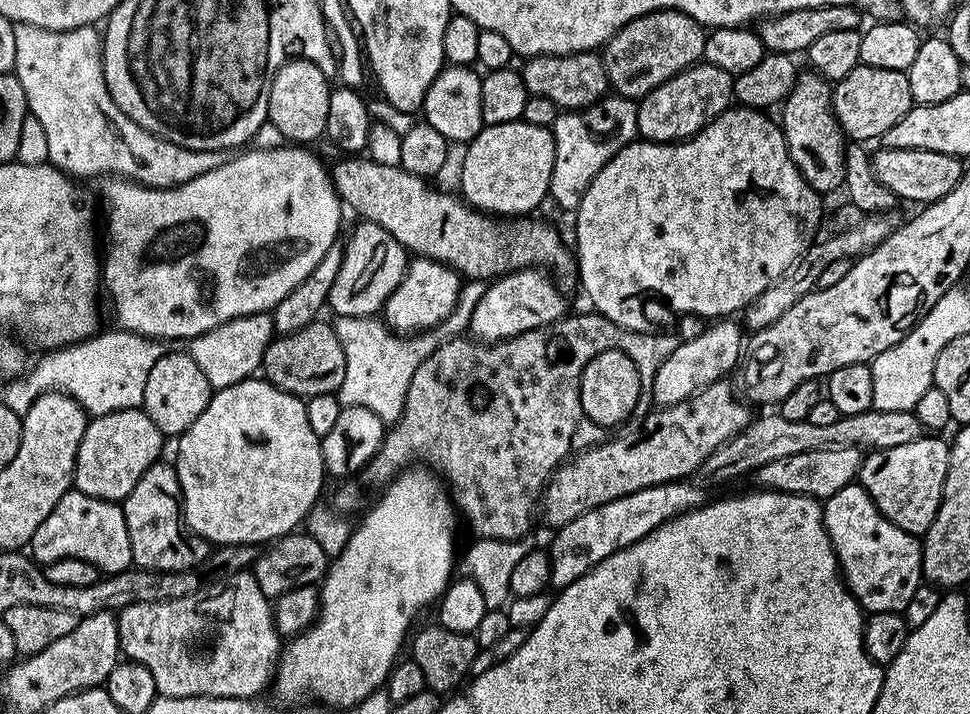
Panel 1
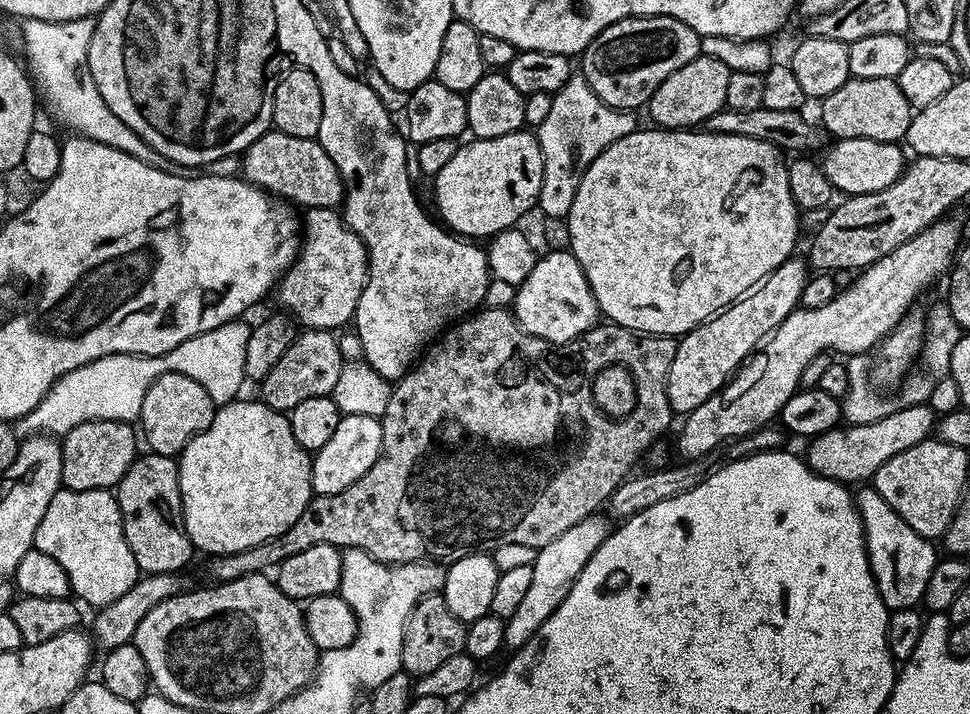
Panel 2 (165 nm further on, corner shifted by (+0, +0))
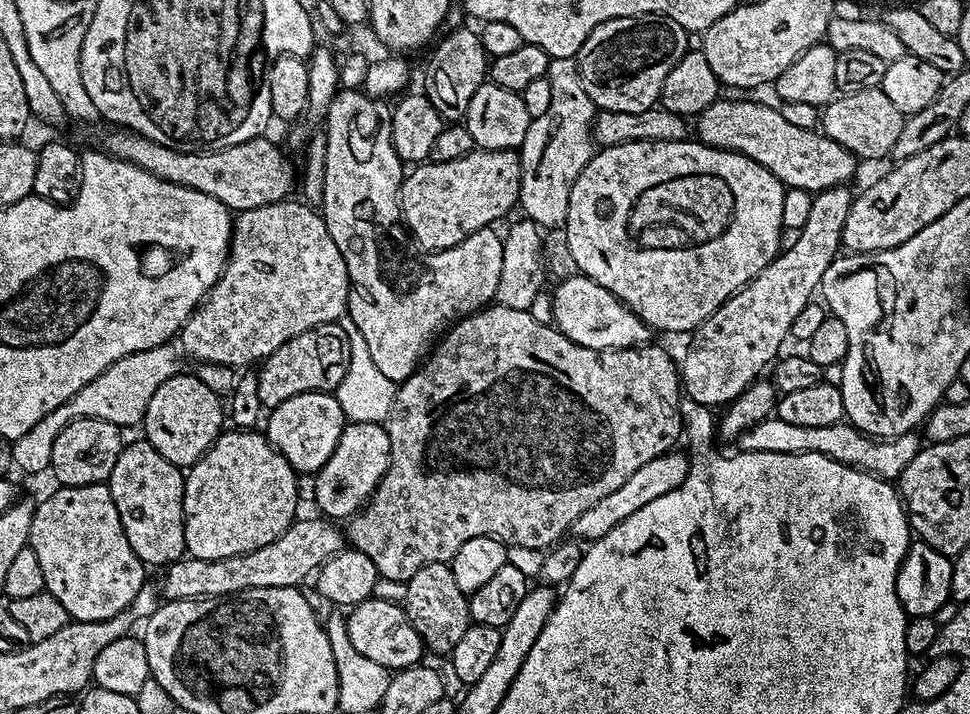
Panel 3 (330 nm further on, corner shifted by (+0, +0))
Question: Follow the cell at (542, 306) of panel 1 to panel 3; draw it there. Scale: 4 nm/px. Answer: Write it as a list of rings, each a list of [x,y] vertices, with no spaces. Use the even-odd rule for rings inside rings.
[[[577,274],[559,281],[552,292],[553,321],[566,338],[587,348],[638,348],[653,339],[653,329],[634,314],[606,286]]]

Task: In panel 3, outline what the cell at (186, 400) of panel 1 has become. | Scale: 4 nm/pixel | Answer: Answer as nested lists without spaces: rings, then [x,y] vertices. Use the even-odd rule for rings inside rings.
[[[194,374],[184,375],[172,376],[154,390],[154,398],[150,398],[142,421],[143,439],[152,444],[162,458],[177,466],[191,466],[200,459],[226,424],[226,412],[218,393]]]

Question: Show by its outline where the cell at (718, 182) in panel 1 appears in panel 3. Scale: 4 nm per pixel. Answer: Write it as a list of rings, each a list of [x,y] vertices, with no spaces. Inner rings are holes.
[[[685,138],[674,142],[630,142],[615,144],[613,148],[600,148],[592,160],[578,174],[578,182],[574,182],[574,190],[570,190],[570,210],[562,227],[570,238],[570,251],[574,254],[577,269],[589,276],[598,286],[606,286],[610,294],[617,296],[631,312],[638,314],[648,327],[660,332],[688,332],[700,327],[709,320],[720,307],[749,284],[781,251],[780,232],[784,228],[782,222],[782,198],[785,185],[781,184],[770,170],[758,166],[750,158],[737,152],[727,152],[725,148],[711,148],[695,138]]]

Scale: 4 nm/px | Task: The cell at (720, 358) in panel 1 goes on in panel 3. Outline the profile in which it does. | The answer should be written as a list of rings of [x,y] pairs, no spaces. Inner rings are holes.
[[[837,186],[815,193],[810,206],[810,218],[806,226],[795,233],[796,241],[789,248],[787,245],[775,260],[769,262],[766,270],[759,272],[749,284],[733,294],[709,320],[705,320],[695,329],[691,337],[692,349],[685,354],[684,364],[682,360],[682,388],[688,398],[704,405],[727,406],[754,383],[763,373],[760,371],[764,367],[767,369],[781,355],[780,347],[783,346],[784,339],[789,339],[794,318],[798,318],[802,306],[809,304],[817,295],[822,274],[826,274],[826,270],[841,251],[840,235],[844,229],[846,214],[850,214],[850,206],[854,199],[854,192],[850,189],[848,186]]]

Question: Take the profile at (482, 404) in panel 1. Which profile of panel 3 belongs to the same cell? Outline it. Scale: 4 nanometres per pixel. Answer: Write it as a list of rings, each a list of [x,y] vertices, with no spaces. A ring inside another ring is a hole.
[[[493,303],[455,321],[440,337],[422,366],[397,387],[394,406],[386,421],[390,438],[388,469],[368,503],[347,521],[347,543],[374,562],[377,577],[401,582],[407,582],[422,566],[448,564],[454,554],[458,554],[462,542],[470,542],[470,538],[495,538],[506,546],[551,549],[571,529],[572,523],[581,514],[586,514],[590,506],[594,506],[594,502],[606,498],[606,494],[614,494],[614,490],[624,485],[640,467],[646,466],[646,462],[677,447],[676,439],[678,442],[682,436],[679,412],[681,397],[681,369],[677,361],[676,364],[672,361],[671,354],[659,348],[656,342],[642,344],[638,348],[578,346],[561,334],[559,328],[532,318],[529,311]]]

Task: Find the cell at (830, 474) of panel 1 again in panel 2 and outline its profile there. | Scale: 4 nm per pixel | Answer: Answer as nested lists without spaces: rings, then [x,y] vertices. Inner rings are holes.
[[[915,404],[906,408],[898,406],[878,422],[837,426],[826,434],[811,437],[807,441],[806,463],[810,470],[822,478],[836,480],[845,486],[860,486],[871,481],[882,462],[890,462],[894,454],[902,454],[902,450],[910,450],[910,446],[918,446],[918,442],[929,439],[937,423],[936,413],[927,404]]]

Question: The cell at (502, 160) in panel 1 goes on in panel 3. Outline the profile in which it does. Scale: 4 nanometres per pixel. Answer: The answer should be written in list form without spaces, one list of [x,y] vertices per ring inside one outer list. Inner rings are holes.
[[[474,150],[470,154],[466,154],[462,158],[454,158],[454,162],[438,162],[433,164],[431,162],[421,162],[411,169],[405,175],[403,182],[400,184],[400,215],[402,223],[410,233],[411,239],[416,240],[428,252],[441,252],[447,248],[458,248],[470,234],[474,234],[483,228],[491,228],[507,214],[511,208],[517,207],[520,199],[520,157],[515,151],[503,152],[502,150],[494,150],[493,152],[485,152],[483,150]]]

